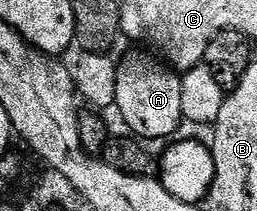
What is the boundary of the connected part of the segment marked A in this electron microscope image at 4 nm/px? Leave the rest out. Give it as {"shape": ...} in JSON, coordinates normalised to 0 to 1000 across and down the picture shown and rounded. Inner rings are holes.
{"shape":[[[525,232],[514,261],[494,261],[475,284],[459,284],[447,327],[447,507],[471,559],[494,578],[494,602],[514,645],[545,664],[572,659],[650,659],[661,664],[696,583],[716,578],[712,521],[704,517],[704,403],[708,370],[638,284],[576,251],[556,232]]]}

